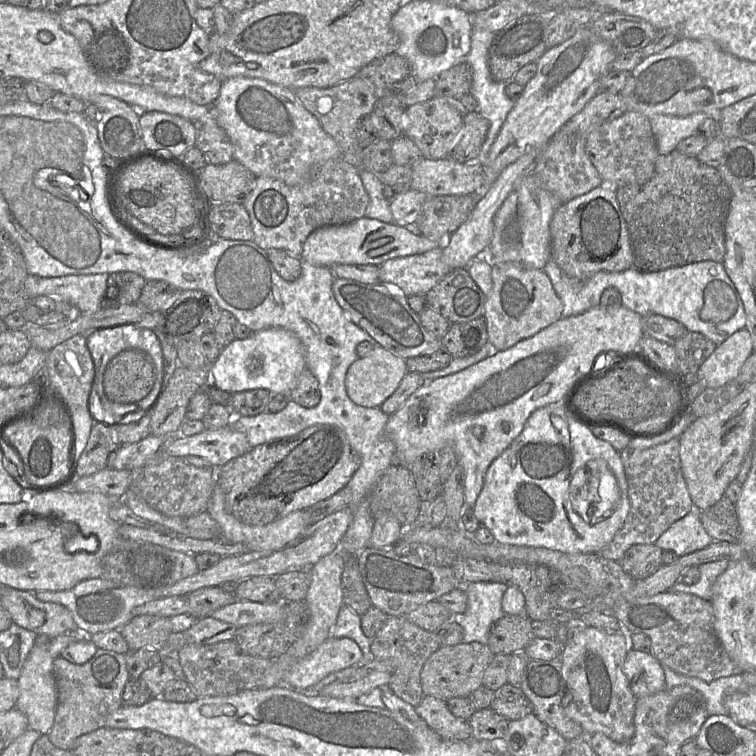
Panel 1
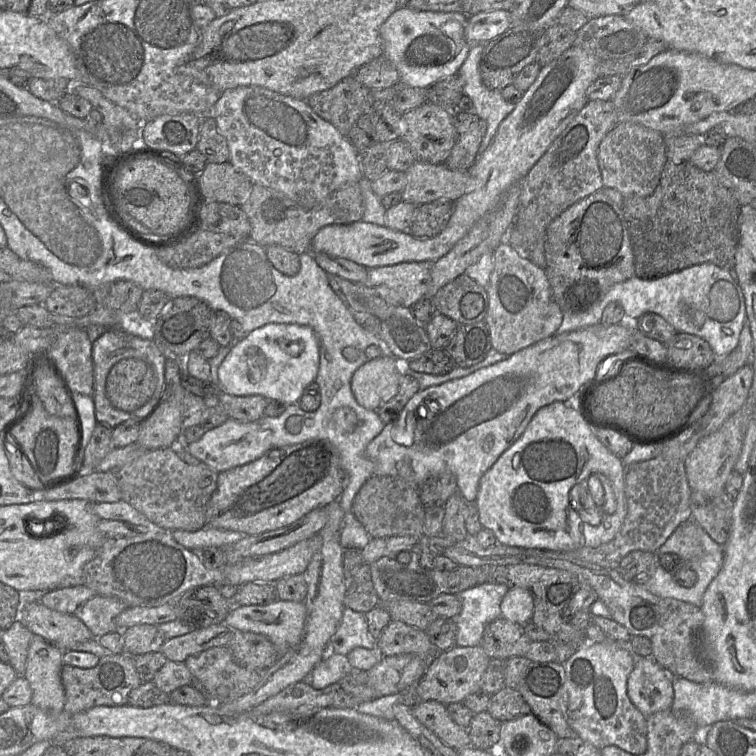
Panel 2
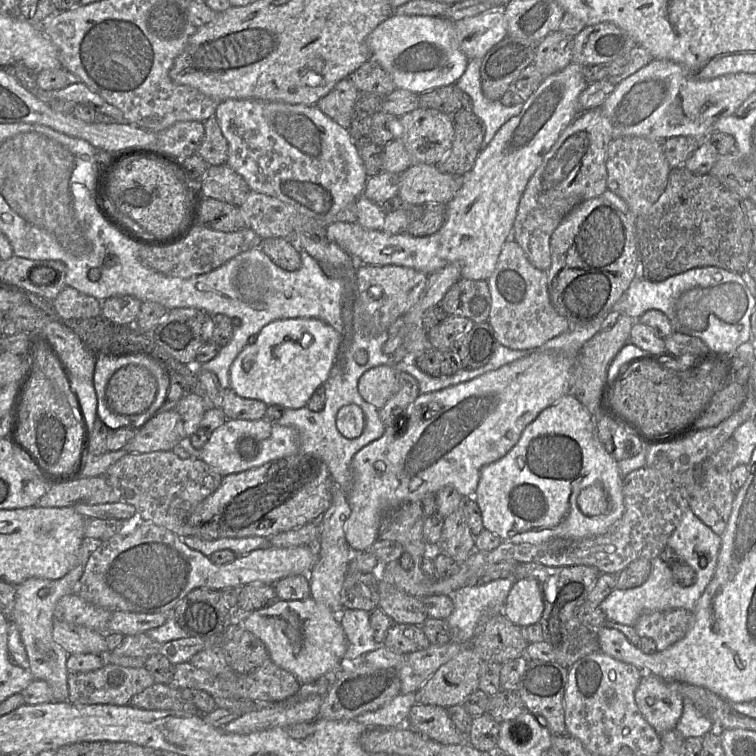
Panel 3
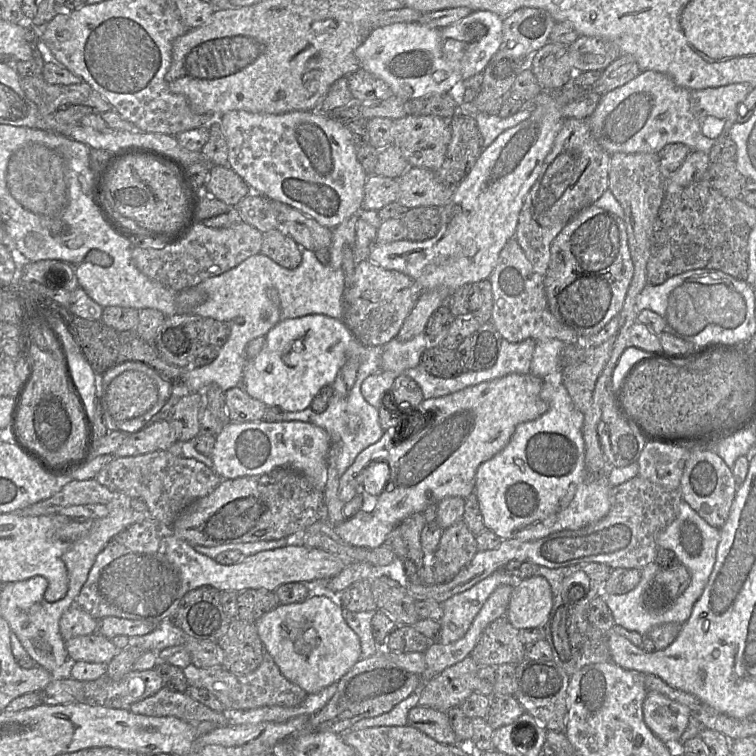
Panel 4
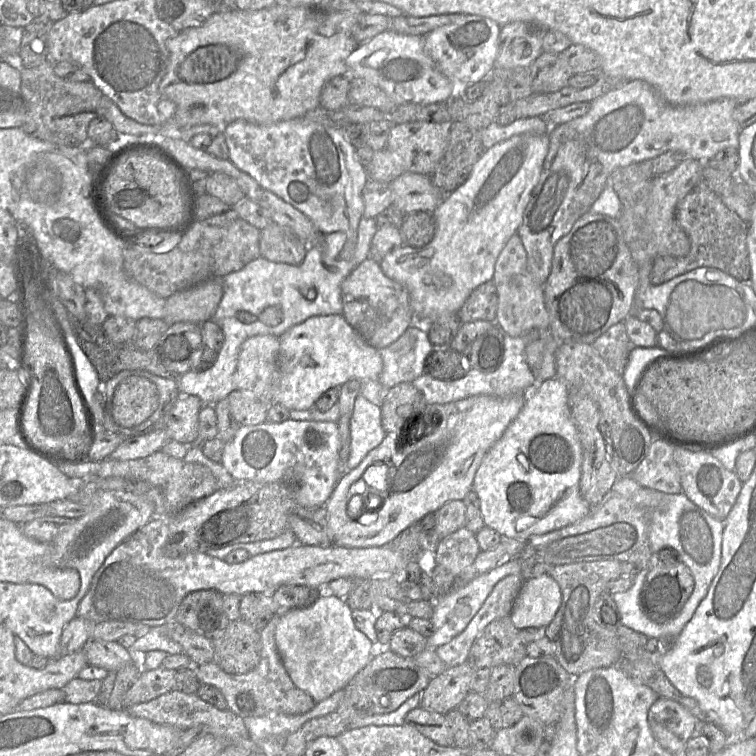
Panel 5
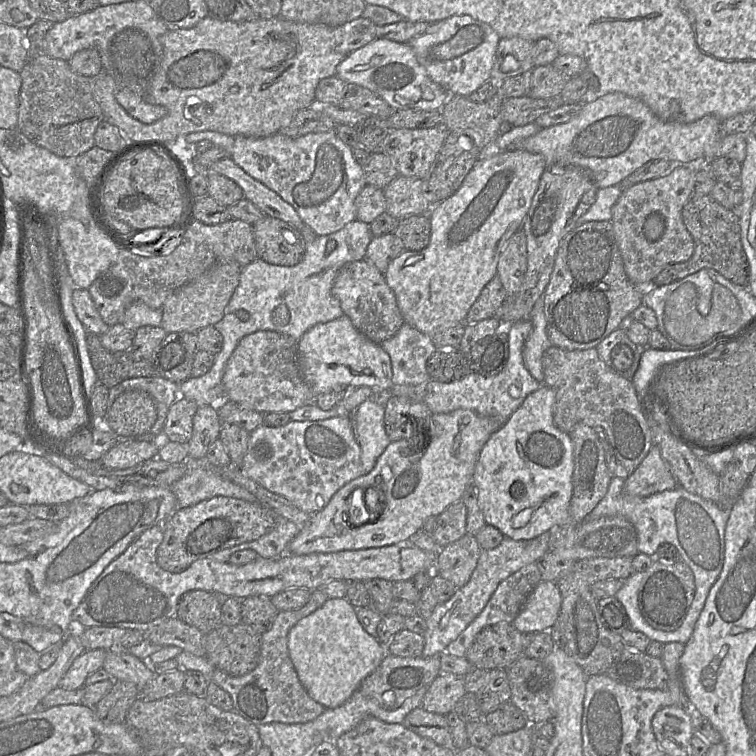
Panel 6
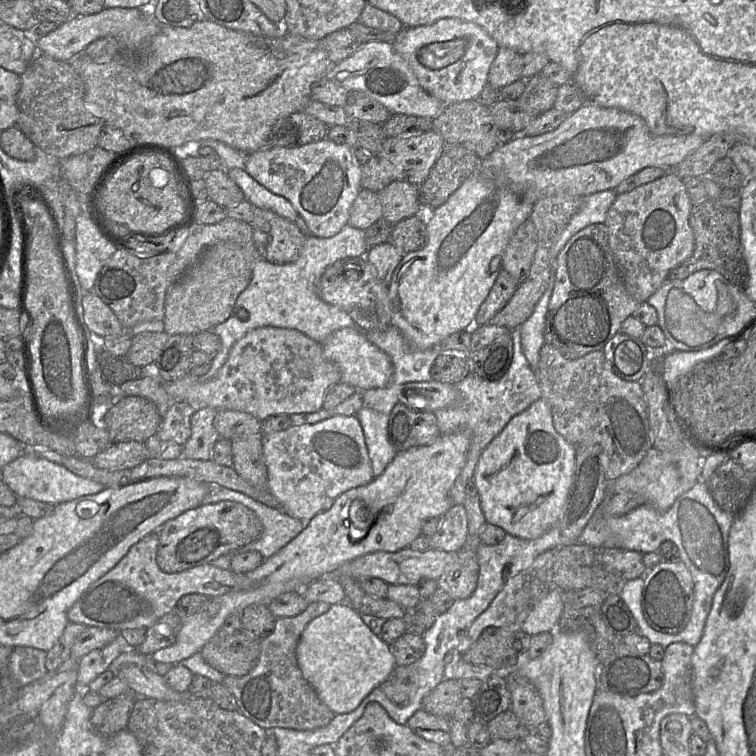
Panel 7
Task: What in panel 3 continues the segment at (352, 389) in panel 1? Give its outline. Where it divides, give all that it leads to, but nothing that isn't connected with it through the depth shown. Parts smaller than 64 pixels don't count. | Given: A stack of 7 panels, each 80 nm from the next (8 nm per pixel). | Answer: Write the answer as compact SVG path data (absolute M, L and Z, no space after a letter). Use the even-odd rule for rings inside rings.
M379 365L373 367L360 377L358 391L368 403L380 409L397 390L399 371L394 365Z

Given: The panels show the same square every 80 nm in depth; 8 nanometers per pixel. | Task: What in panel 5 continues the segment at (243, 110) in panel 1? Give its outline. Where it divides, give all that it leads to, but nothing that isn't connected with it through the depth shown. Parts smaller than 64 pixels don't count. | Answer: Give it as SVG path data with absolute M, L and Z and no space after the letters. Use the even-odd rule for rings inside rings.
M300 117L270 125L236 120L224 126L222 132L229 160L307 216L320 233L342 231L347 239L357 237L364 210L362 191L369 177L357 160L355 147L340 129Z

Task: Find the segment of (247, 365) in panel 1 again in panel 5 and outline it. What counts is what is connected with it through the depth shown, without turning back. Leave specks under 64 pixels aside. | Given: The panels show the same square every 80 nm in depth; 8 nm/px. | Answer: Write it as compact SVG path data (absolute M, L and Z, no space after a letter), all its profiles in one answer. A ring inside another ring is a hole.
M343 315L313 316L279 337L276 378L269 389L270 404L307 410L327 390L350 380L378 380L383 369L379 351L348 324Z

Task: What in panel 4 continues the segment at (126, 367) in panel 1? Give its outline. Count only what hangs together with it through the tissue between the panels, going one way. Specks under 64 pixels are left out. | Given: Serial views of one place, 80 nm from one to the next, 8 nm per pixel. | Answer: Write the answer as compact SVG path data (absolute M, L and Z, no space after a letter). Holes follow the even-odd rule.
M125 371L108 386L106 401L115 420L127 421L146 414L158 400L155 382L140 371Z

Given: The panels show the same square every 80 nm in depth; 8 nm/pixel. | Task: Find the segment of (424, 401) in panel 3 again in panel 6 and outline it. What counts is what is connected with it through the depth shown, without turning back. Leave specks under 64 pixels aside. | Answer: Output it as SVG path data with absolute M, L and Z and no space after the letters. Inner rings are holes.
M467 409L432 414L428 421L429 439L405 447L397 445L399 441L390 442L370 472L346 483L323 509L310 516L288 544L284 554L331 553L410 543L428 517L438 516L450 504L463 498L467 487L473 483L480 451L499 428L496 420ZM378 483L381 483L380 491L376 489ZM357 488L367 489L365 503L367 499L375 499L374 496L377 496L381 508L374 510L373 505L366 505L369 521L352 525L349 506L351 495Z

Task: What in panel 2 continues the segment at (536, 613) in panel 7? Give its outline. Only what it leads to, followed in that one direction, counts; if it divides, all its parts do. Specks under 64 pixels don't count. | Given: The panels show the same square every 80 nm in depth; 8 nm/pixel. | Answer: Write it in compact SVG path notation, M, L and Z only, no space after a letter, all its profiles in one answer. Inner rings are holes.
M513 587L501 602L501 617L525 625L532 620L534 611L533 595L527 588Z

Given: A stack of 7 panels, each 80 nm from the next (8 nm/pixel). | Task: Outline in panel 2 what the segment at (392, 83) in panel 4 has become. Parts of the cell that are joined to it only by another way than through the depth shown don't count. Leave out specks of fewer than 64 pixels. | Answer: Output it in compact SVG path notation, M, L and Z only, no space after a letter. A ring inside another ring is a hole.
M407 6L398 7L381 25L382 56L389 60L400 75L400 85L427 89L441 79L457 74L472 45L466 41L465 28L469 16L461 12L415 11Z

